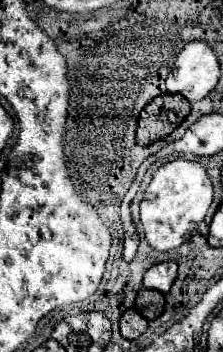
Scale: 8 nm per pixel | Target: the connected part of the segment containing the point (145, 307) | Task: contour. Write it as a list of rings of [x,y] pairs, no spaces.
[[[141,289],[137,293],[137,299],[135,299],[135,309],[145,317],[145,319],[155,319],[163,313],[163,305],[165,305],[165,299],[161,293],[157,291],[151,291],[151,289]]]

